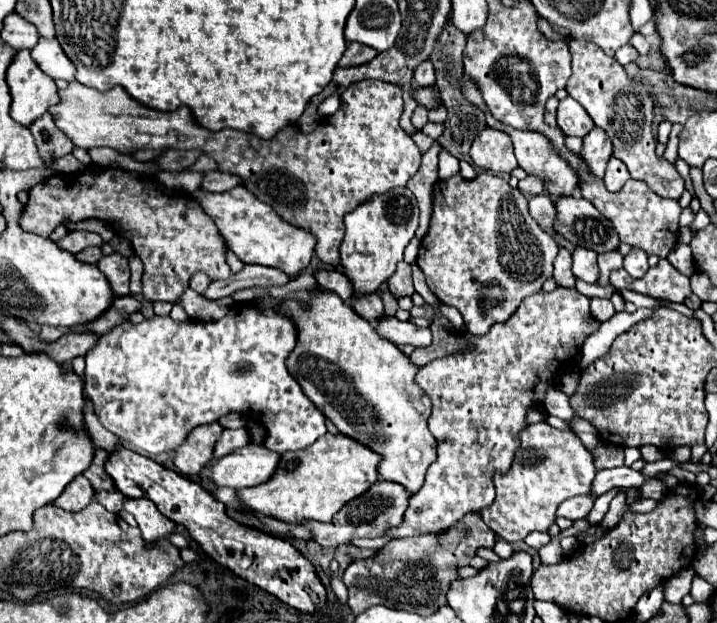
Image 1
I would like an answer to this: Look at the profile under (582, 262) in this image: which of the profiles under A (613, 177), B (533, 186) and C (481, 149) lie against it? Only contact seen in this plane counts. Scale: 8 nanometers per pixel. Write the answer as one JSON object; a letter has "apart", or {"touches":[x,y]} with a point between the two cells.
{"A":"apart","B":"apart","C":"apart"}

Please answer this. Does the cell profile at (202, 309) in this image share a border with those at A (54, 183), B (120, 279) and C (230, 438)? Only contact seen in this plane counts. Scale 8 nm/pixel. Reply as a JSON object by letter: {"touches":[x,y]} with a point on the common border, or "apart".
{"A":{"touches":[179,295]},"B":"apart","C":"apart"}

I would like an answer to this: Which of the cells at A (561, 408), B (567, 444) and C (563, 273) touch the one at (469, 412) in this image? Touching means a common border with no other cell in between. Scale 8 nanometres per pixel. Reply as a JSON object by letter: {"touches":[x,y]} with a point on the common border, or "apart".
{"A":{"touches":[546,392]},"B":{"touches":[504,472]},"C":{"touches":[565,287]}}

